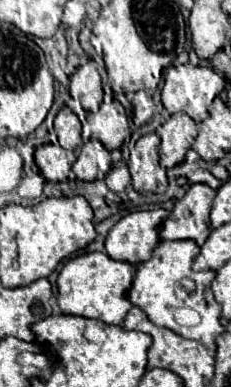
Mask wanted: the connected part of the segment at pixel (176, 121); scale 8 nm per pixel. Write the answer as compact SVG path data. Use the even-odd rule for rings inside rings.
M177 112L159 128L157 134L161 138L161 164L165 168L173 168L175 164L183 162L185 152L193 146L197 138L197 124L185 112Z

